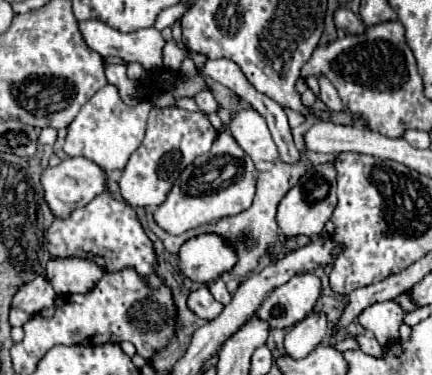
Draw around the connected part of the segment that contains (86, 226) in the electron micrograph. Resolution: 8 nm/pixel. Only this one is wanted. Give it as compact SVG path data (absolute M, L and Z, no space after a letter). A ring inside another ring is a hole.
M105 187L105 191L89 205L73 211L71 217L55 219L47 231L47 249L55 259L79 257L95 261L105 273L133 267L141 279L147 279L157 269L155 247L145 235L137 213L127 203L115 201L109 187Z

